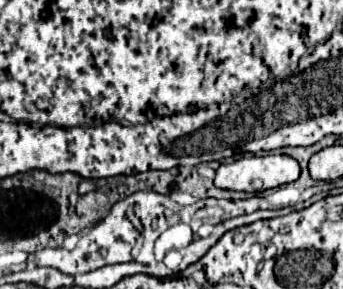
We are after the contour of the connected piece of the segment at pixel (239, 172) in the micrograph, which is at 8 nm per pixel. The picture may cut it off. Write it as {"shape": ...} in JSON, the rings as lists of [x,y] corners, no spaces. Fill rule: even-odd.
{"shape":[[[286,154],[250,156],[234,162],[220,164],[216,170],[214,186],[226,190],[262,192],[298,180],[300,164]]]}

